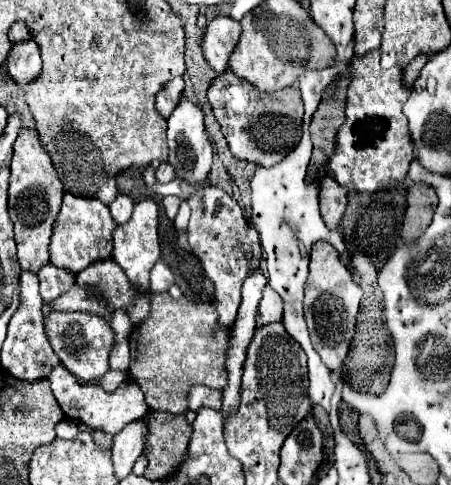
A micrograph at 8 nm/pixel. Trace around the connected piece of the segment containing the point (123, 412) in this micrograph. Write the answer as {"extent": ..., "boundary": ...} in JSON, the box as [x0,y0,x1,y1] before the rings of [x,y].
{"extent":[48,364,148,434],"boundary":[[[62,364],[54,368],[54,372],[48,376],[50,390],[54,398],[58,400],[62,412],[68,418],[78,418],[82,424],[90,426],[92,430],[102,430],[106,434],[118,434],[124,424],[142,418],[148,412],[148,406],[144,402],[144,394],[136,384],[120,384],[114,392],[106,392],[100,384],[78,384],[74,374],[70,374]]]}

